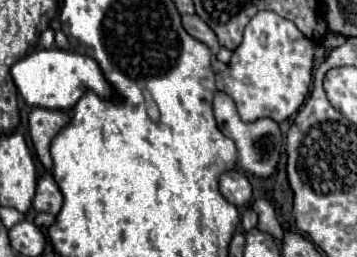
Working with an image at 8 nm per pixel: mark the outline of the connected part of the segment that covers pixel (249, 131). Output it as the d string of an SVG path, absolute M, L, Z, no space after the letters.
M218 91L214 95L214 117L218 121L220 131L236 143L236 147L238 147L238 165L246 173L252 173L252 175L262 177L262 179L268 179L268 177L276 175L276 165L280 161L284 135L280 131L280 125L274 119L256 119L252 123L244 123L240 119L238 111L236 111L234 99L224 91Z

